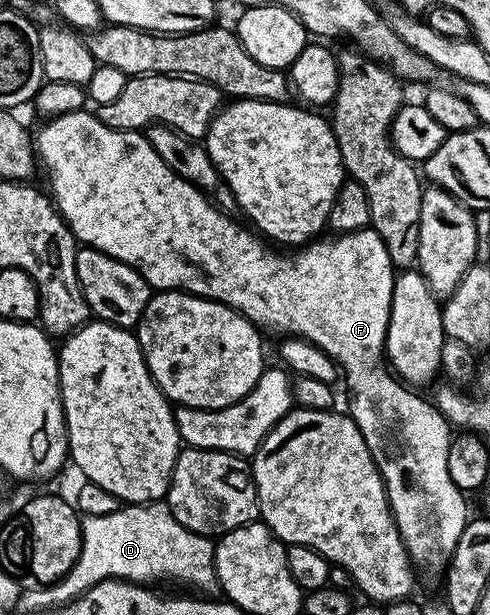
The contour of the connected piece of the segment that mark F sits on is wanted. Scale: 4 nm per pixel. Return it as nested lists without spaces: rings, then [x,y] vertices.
[[[81,109],[47,118],[38,135],[36,131],[37,162],[50,170],[49,194],[75,240],[136,269],[151,288],[185,291],[225,303],[259,328],[286,331],[282,333],[315,343],[329,355],[338,364],[344,383],[346,379],[350,390],[348,414],[360,429],[386,484],[386,499],[411,564],[419,572],[441,576],[450,566],[460,533],[464,533],[468,522],[467,496],[448,473],[450,422],[429,398],[421,399],[418,396],[421,394],[395,378],[384,362],[396,278],[396,268],[388,257],[388,249],[384,249],[384,241],[380,241],[374,230],[367,229],[330,237],[334,239],[323,243],[311,241],[299,246],[295,255],[281,255],[249,226],[241,227],[227,212],[215,204],[214,208],[197,187],[168,169],[142,131],[114,131],[99,121],[97,114],[89,115],[87,111]]]

